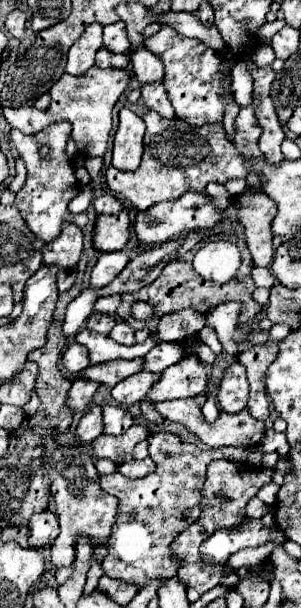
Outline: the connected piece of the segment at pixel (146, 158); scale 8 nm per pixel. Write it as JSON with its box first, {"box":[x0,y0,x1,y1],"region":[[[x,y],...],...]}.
{"box":[105,113,247,209],"region":[[[145,113],[143,121],[147,125],[147,133],[145,133],[145,153],[141,159],[141,165],[137,171],[119,171],[115,167],[109,167],[105,171],[105,179],[111,191],[115,191],[119,195],[119,199],[129,201],[135,209],[147,209],[157,201],[165,201],[165,199],[175,199],[179,195],[183,195],[187,189],[195,189],[195,191],[205,191],[205,185],[215,181],[215,183],[225,183],[233,177],[247,177],[247,169],[243,163],[243,155],[237,151],[237,147],[233,143],[227,141],[225,137],[225,129],[223,125],[203,125],[203,127],[191,127],[185,121],[179,119],[163,119],[157,113]]]}

